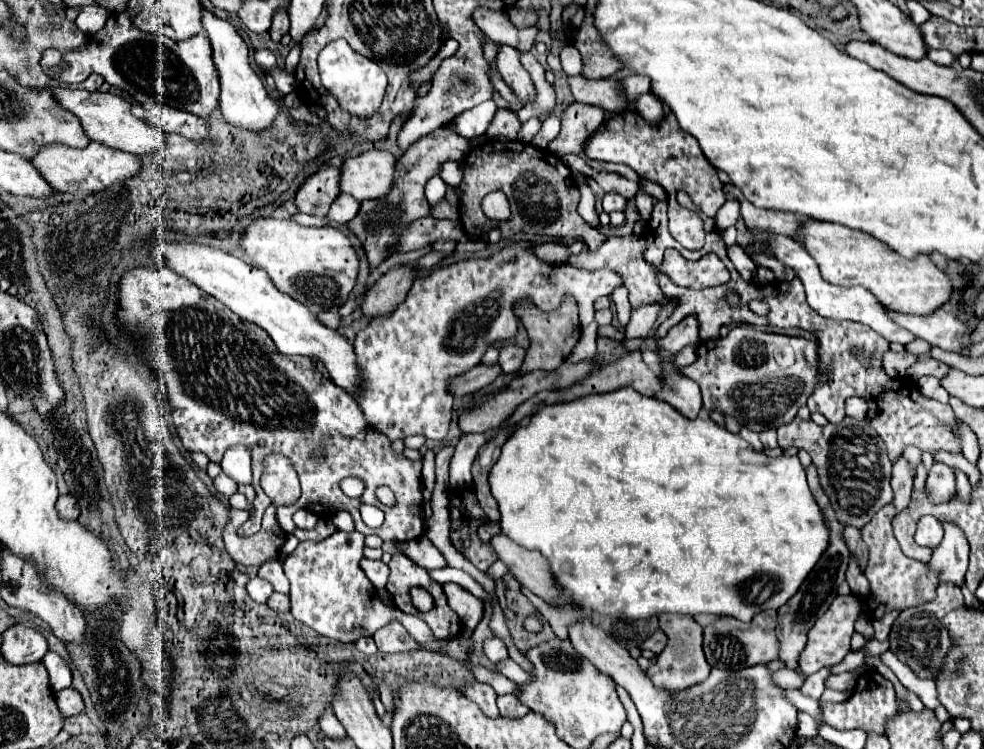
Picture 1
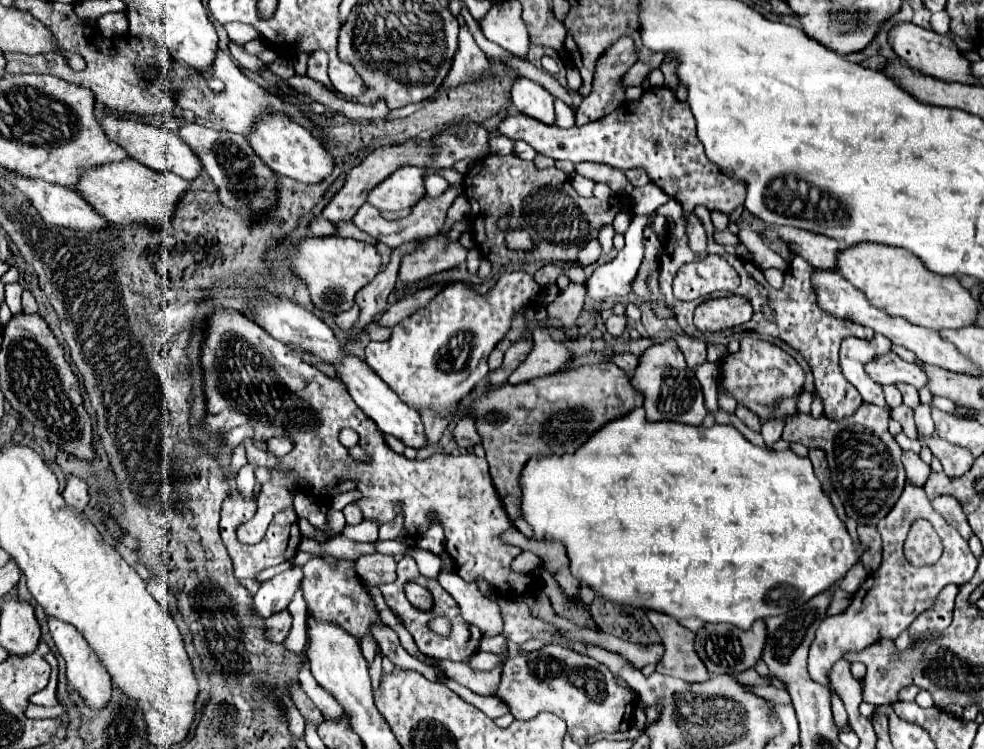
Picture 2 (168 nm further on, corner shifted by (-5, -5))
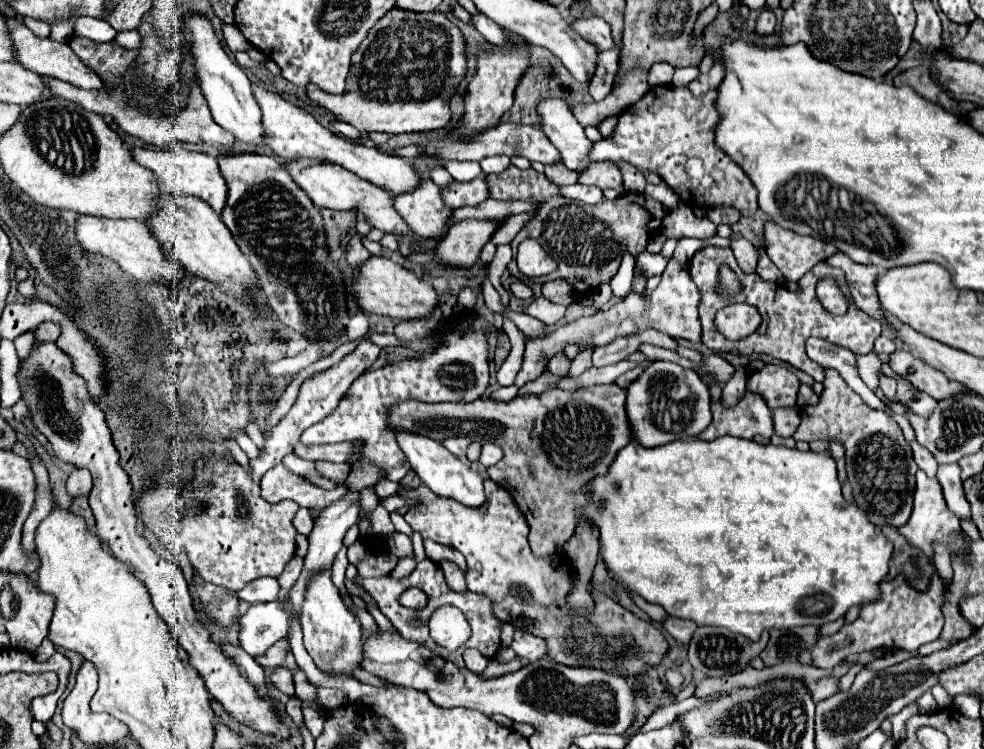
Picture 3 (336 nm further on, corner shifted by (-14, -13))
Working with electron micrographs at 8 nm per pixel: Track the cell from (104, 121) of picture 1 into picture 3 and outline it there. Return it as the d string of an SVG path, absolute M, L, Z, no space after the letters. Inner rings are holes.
M133 148L133 158L149 168L155 176L161 188L169 192L171 196L195 196L203 202L207 202L217 214L223 212L227 202L227 182L219 174L219 164L213 156L189 152L185 148L169 148L169 150L147 150L147 148Z

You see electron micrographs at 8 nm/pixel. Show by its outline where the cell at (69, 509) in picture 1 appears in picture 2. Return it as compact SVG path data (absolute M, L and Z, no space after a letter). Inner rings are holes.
M68 476L68 486L62 492L62 496L64 496L64 500L72 508L76 508L76 510L82 512L86 508L88 500L90 500L90 496L88 496L88 484L84 480L76 478L76 476Z

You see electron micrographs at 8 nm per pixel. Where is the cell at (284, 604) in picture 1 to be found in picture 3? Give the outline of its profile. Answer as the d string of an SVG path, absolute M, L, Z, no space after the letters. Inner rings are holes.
M283 638L283 640L275 642L263 656L257 656L255 660L257 660L265 670L269 670L269 668L275 670L275 668L279 668L279 666L283 664L287 650L289 650L289 642L287 642L287 638Z

